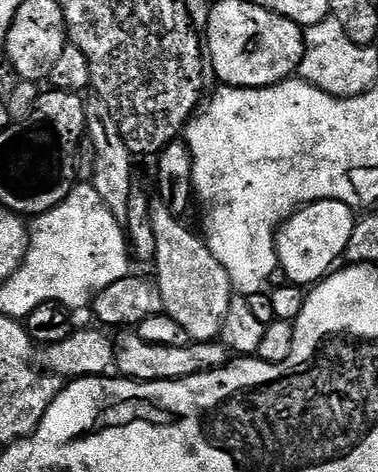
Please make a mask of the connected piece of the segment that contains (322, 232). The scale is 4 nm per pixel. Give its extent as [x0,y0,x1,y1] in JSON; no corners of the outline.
[277,199,354,285]

